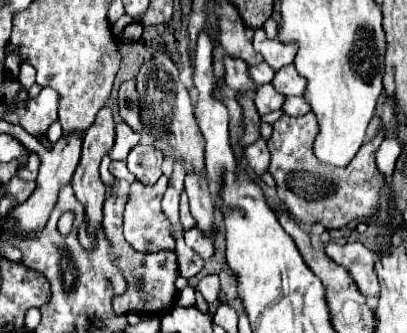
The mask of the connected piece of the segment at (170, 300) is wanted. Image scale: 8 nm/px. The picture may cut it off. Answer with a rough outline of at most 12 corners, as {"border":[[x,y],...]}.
{"border":[[137,252],[129,284],[113,298],[117,314],[161,316],[175,306],[177,256]]}

